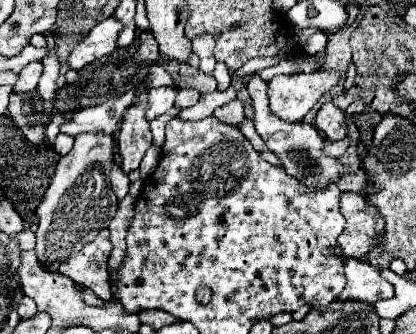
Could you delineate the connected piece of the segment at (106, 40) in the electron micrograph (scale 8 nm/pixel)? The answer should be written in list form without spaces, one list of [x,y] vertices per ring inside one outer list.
[[[108,17],[106,21],[98,23],[70,53],[68,65],[74,71],[80,71],[88,63],[108,57],[116,49],[116,37],[120,31],[120,21]]]

